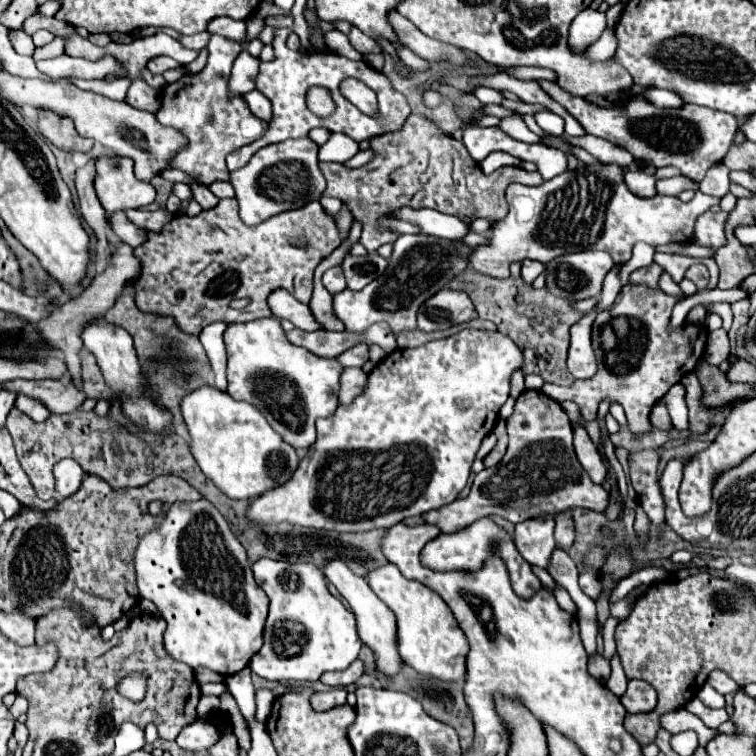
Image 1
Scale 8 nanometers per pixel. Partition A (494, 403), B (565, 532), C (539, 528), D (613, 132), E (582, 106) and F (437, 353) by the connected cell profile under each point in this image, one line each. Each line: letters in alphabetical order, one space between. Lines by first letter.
A F
B
C
D E

